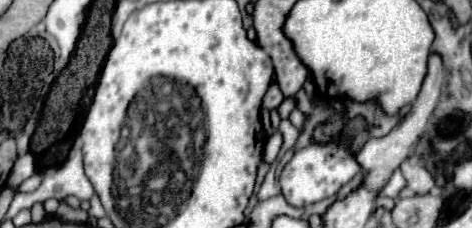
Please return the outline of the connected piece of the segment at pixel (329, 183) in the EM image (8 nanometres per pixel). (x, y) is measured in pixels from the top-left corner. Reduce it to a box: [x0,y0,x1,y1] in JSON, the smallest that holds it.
[279,142,359,208]

